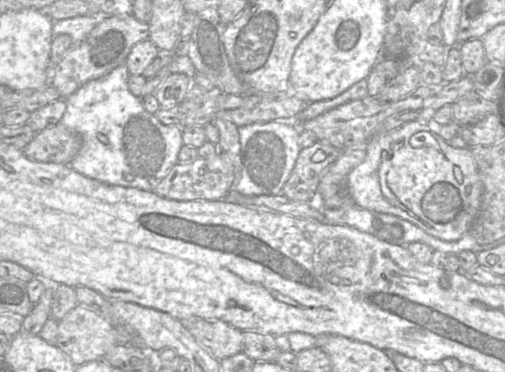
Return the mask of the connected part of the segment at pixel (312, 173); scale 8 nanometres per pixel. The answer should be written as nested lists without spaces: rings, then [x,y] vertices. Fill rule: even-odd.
[[[320,140],[310,147],[302,148],[281,194],[292,200],[309,202],[314,196],[323,171],[339,157],[340,153],[336,147]],[[317,151],[323,152],[325,156],[320,162],[313,162],[312,156]]]

